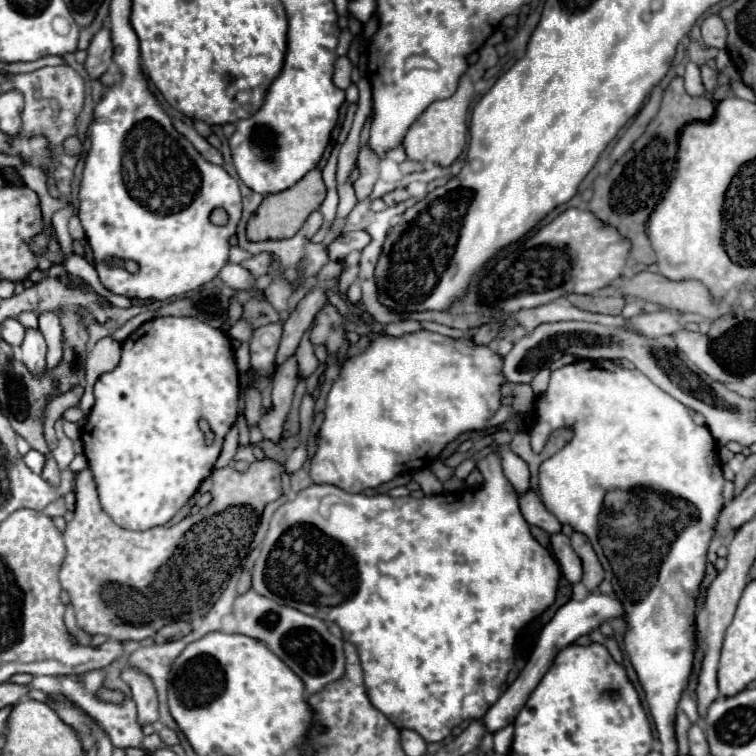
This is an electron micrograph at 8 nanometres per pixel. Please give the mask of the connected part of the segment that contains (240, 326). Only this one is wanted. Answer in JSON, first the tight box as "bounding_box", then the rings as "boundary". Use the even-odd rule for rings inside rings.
{"bounding_box":[230,320,252,340],"boundary":[[[240,320],[240,322],[236,322],[232,328],[230,328],[230,338],[236,338],[236,340],[250,340],[250,336],[252,336],[252,328],[250,328],[250,324],[248,322],[244,322],[244,320]]]}

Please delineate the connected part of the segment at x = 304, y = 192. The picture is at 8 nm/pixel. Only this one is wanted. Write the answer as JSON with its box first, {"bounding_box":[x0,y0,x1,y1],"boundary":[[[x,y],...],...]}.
{"bounding_box":[246,168,326,242],"boundary":[[[320,168],[310,170],[298,184],[290,186],[284,192],[278,194],[270,194],[264,198],[264,202],[258,206],[258,210],[254,212],[254,216],[248,220],[246,226],[246,236],[248,240],[260,242],[260,240],[282,240],[282,238],[292,238],[302,224],[306,222],[306,218],[320,208],[320,204],[326,198],[326,186],[322,180],[322,172]]]}

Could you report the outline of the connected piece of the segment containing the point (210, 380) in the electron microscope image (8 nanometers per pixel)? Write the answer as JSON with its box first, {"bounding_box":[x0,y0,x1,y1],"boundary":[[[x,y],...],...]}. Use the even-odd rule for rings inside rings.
{"bounding_box":[80,316,238,530],"boundary":[[[174,316],[152,318],[146,324],[142,324],[138,330],[134,330],[122,342],[120,364],[112,372],[106,372],[98,378],[98,382],[94,384],[94,396],[96,396],[96,404],[90,410],[88,422],[80,430],[80,438],[84,442],[84,454],[88,458],[92,474],[94,474],[94,482],[98,488],[102,508],[118,526],[122,526],[126,530],[148,530],[148,528],[166,524],[190,500],[190,496],[198,490],[200,482],[212,474],[214,462],[218,460],[220,450],[222,450],[222,440],[224,440],[226,432],[230,430],[230,426],[236,422],[236,416],[238,416],[238,370],[236,370],[236,362],[234,362],[232,342],[228,336],[224,336],[222,330],[210,328],[206,322],[202,322],[198,318],[174,318]],[[200,420],[206,420],[210,424],[210,428],[214,432],[214,442],[210,442],[210,444],[206,442],[206,436],[198,426]]]}

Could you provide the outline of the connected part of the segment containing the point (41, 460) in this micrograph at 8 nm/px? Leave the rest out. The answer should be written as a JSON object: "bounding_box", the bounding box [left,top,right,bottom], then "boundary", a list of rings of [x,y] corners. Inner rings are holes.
{"bounding_box":[24,450,46,474],"boundary":[[[30,450],[30,452],[24,456],[24,462],[26,462],[26,466],[28,466],[32,472],[40,474],[42,468],[44,468],[44,464],[46,464],[46,456],[44,456],[42,452],[38,452],[38,450]]]}

